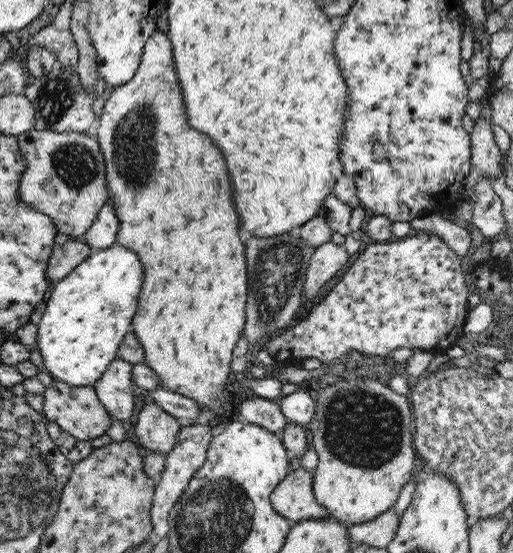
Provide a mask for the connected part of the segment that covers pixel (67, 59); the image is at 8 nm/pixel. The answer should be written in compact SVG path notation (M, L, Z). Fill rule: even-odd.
M47 25L32 35L27 42L27 48L38 45L54 54L56 67L72 67L77 64L78 50L69 30L58 30L54 25Z

